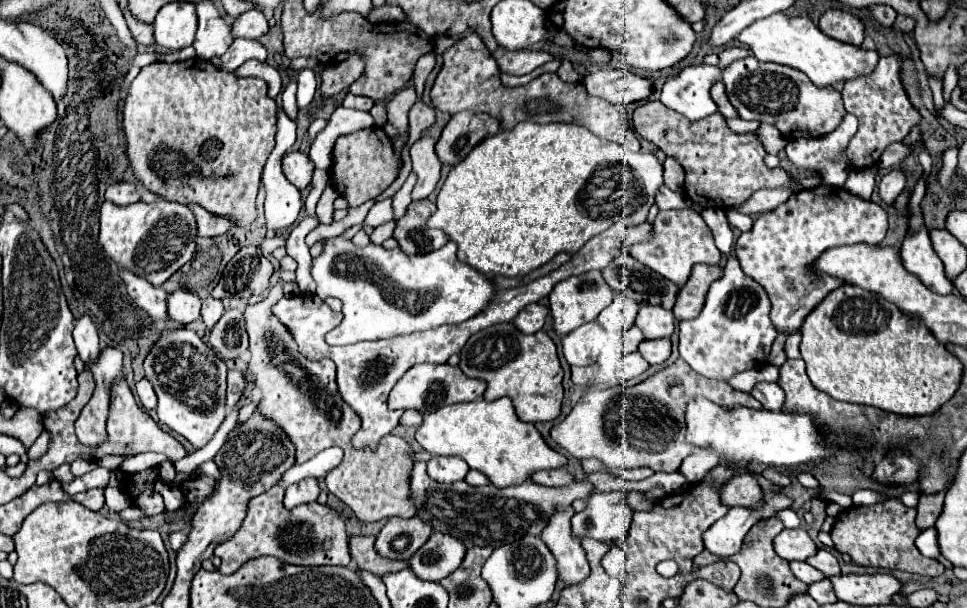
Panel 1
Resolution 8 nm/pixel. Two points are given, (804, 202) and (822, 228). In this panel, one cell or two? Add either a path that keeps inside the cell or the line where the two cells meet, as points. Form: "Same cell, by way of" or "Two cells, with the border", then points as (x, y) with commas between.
Same cell, by way of (810, 215)

